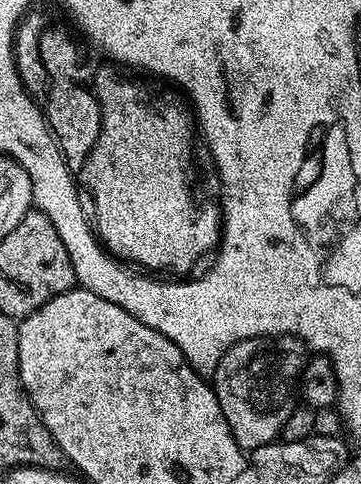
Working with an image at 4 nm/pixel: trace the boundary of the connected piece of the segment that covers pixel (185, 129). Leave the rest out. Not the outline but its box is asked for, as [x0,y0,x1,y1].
[77,68,223,274]

